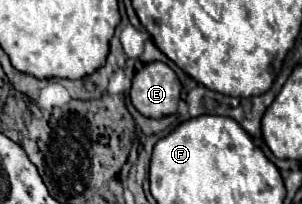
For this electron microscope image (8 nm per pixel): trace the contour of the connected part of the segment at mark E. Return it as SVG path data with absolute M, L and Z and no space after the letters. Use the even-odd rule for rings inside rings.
M164 62L144 64L132 80L130 100L146 118L162 118L174 114L180 102L180 80Z

